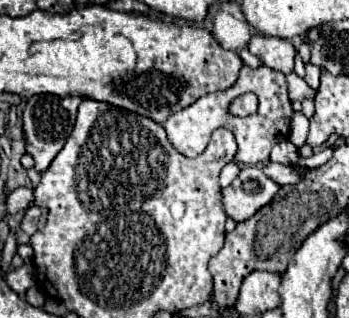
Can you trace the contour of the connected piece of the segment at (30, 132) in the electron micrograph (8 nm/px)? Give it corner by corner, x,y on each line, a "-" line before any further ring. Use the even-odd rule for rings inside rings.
35,94
27,98
25,108
23,108
23,136
25,136
25,150
27,154
33,156
35,160
35,170
43,174
53,158
61,152
63,144
67,142
73,124
75,124
75,114
81,98
79,96
53,96
53,94

